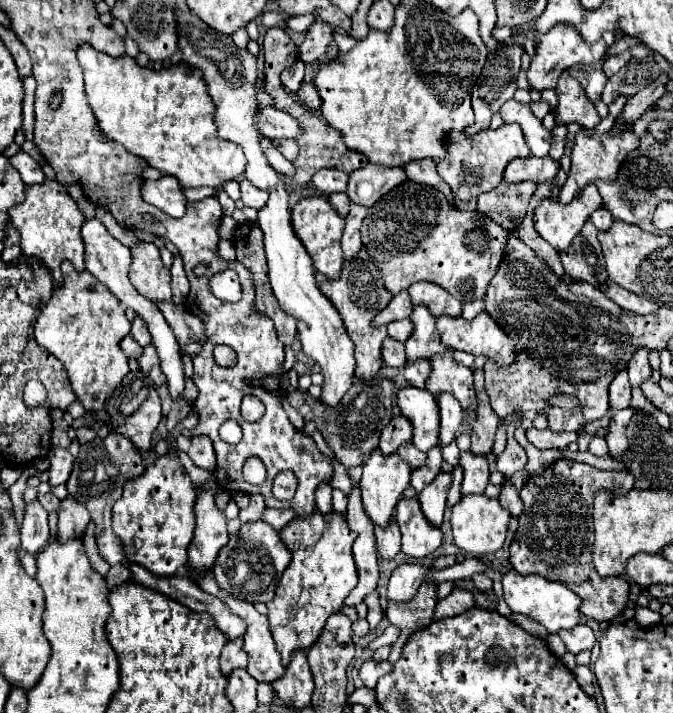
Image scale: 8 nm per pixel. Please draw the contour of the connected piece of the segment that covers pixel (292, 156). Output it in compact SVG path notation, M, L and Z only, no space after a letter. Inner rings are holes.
M275 138L271 140L287 160L294 162L294 160L298 157L298 152L300 151L300 149L298 148L298 145L296 144L294 139Z

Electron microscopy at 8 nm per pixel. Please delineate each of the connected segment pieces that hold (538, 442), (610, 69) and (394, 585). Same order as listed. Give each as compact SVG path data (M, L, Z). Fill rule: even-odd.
M528 428L526 430L528 440L536 446L536 448L566 448L570 442L578 440L576 432L548 432L548 430L538 430L538 428Z
M624 52L624 54L620 54L620 56L610 56L610 58L606 58L606 62L602 64L602 72L604 72L606 76L614 76L628 60L630 60L630 52Z
M402 564L394 570L390 584L388 584L388 600L390 602L410 602L420 584L424 582L426 576L426 566L422 564Z

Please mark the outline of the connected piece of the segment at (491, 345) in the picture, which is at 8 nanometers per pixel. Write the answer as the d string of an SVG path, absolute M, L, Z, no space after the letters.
M480 312L470 322L466 322L464 318L440 316L440 318L436 318L436 328L438 328L438 334L440 334L440 342L446 348L462 350L462 352L468 352L472 356L486 356L486 358L494 360L498 366L510 366L516 360L516 352L514 352L514 344L510 340L510 336L504 334L502 328L486 312Z

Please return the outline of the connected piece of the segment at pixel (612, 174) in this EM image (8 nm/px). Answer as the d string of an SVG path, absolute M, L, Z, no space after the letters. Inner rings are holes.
M626 130L622 134L606 132L606 134L596 134L596 136L584 136L582 132L578 132L576 134L576 144L572 148L572 154L570 154L572 170L568 172L568 180L562 186L560 202L562 204L572 202L578 192L582 192L588 184L596 184L598 180L614 182L618 178L618 170L620 170L624 158L628 156L628 152L636 150L638 146L640 146L640 140L636 138L636 134L632 130Z

